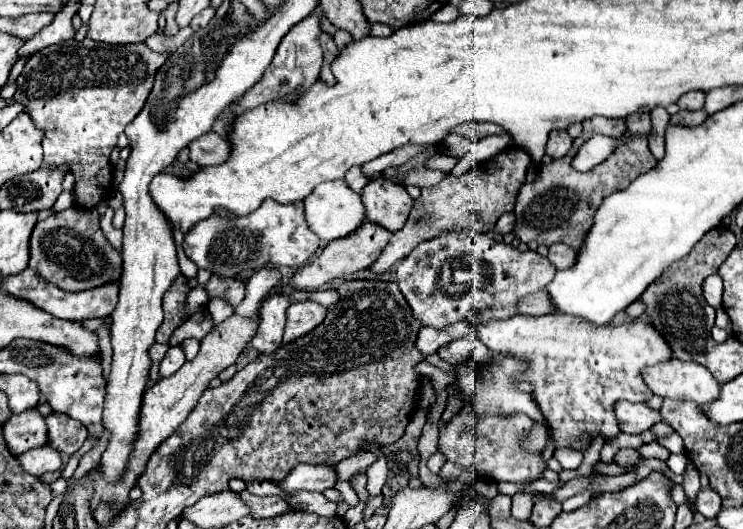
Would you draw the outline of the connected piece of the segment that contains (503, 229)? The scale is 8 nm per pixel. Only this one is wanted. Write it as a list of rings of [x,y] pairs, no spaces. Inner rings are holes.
[[[508,213],[508,215],[504,215],[504,217],[498,219],[498,223],[496,223],[496,227],[494,227],[494,233],[506,235],[506,233],[510,233],[512,229],[514,229],[514,213]]]

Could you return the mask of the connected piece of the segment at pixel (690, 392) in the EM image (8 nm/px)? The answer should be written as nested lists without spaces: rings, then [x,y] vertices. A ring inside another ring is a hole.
[[[670,359],[666,363],[646,367],[642,375],[646,385],[658,397],[704,405],[712,403],[712,399],[720,395],[720,383],[712,377],[712,373],[704,365],[696,365],[692,361]]]

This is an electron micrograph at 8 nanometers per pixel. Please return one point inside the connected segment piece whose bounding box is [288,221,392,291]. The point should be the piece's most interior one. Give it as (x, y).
(342, 257)

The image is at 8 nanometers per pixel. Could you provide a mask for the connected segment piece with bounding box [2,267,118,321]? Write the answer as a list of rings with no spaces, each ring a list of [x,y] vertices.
[[[30,267],[24,269],[18,275],[4,277],[2,287],[8,295],[26,299],[26,301],[34,303],[36,307],[40,307],[42,311],[46,311],[50,315],[56,315],[56,317],[62,317],[62,319],[70,319],[70,321],[84,321],[84,319],[92,319],[92,317],[108,317],[110,311],[118,303],[118,283],[108,283],[108,285],[102,285],[102,287],[96,287],[96,289],[70,293],[70,291],[64,291],[64,289],[56,287],[54,283],[48,283],[48,281],[40,279],[40,275],[36,275],[36,271],[32,271]]]

